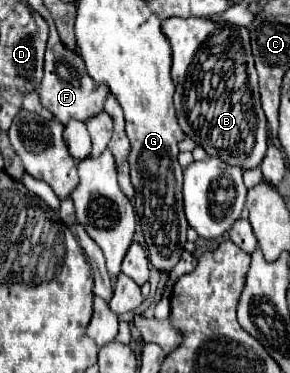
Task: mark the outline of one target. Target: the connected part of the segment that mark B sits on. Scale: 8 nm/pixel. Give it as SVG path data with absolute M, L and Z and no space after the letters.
M167 18L161 24L163 34L171 44L171 78L177 86L175 108L183 132L205 148L209 156L217 156L231 166L241 166L243 170L257 168L265 158L269 146L267 118L261 108L257 72L253 66L249 32L245 26L235 26L229 22L211 22L207 18Z

